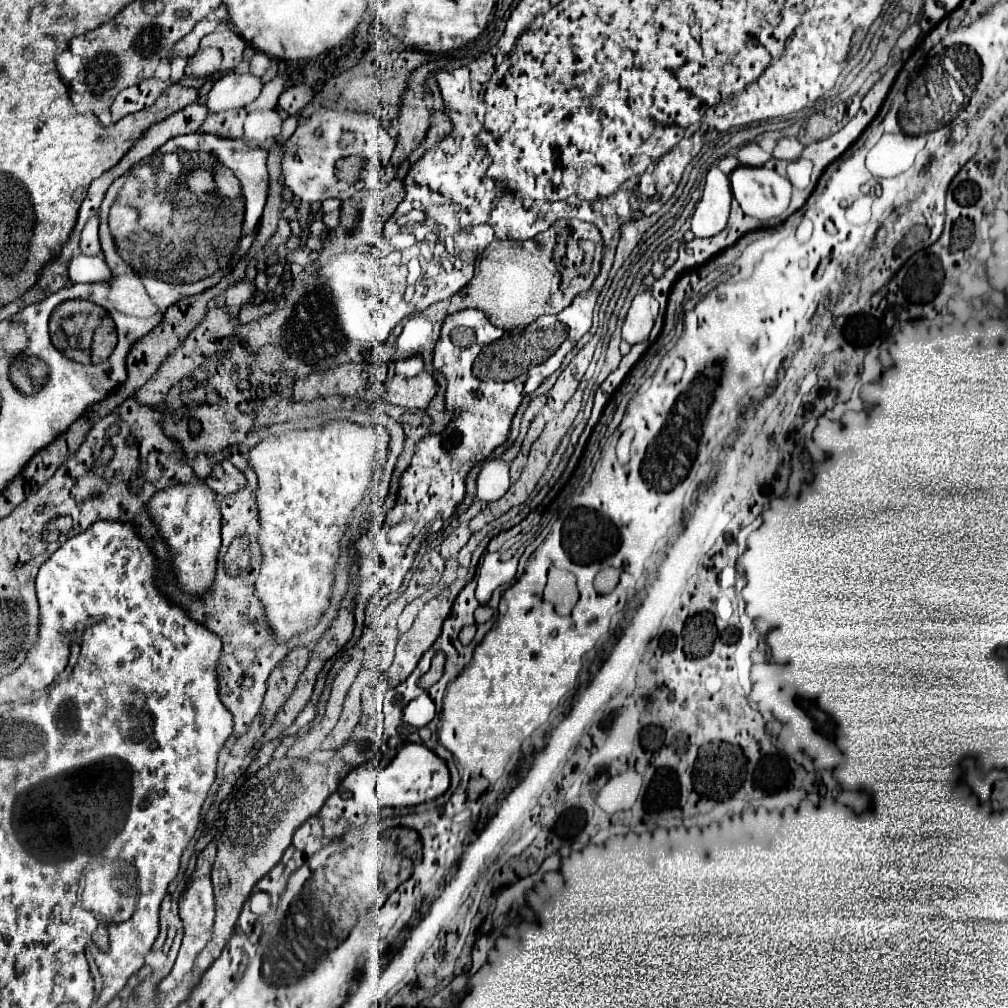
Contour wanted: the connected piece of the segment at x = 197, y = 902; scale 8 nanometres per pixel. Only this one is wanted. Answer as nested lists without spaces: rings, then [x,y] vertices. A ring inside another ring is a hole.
[[[208,875],[190,881],[188,889],[182,893],[182,897],[180,897],[180,917],[182,917],[182,923],[184,923],[184,941],[182,941],[178,959],[176,959],[170,975],[158,985],[158,991],[162,995],[166,995],[168,991],[172,991],[182,981],[184,973],[192,969],[198,951],[202,951],[206,947],[206,943],[210,941],[212,923],[214,923],[214,893],[212,893],[212,883],[210,883],[210,877]]]

